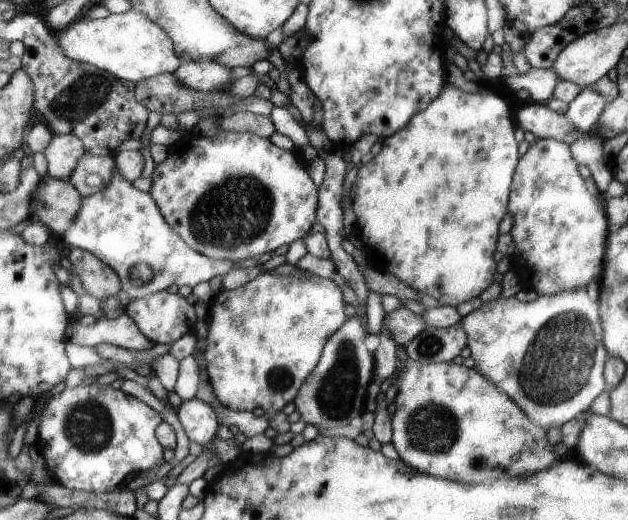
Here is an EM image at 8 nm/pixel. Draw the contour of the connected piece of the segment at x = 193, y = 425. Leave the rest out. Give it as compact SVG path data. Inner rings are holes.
M194 397L186 402L177 402L177 416L190 442L206 445L220 434L216 412L206 402Z

